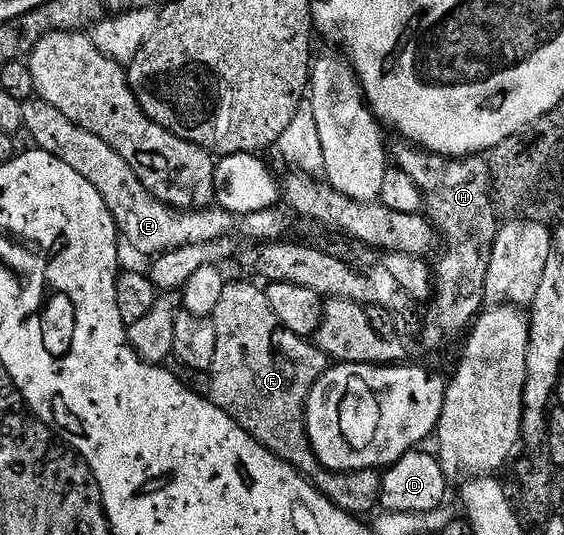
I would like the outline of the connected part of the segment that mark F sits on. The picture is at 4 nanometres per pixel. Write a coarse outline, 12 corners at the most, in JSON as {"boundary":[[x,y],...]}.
{"boundary":[[255,281],[210,315],[211,402],[339,510],[371,515],[381,471],[326,470],[304,413],[328,355]]}

